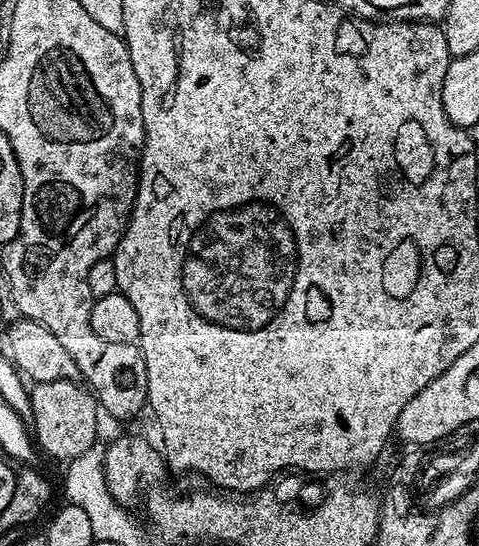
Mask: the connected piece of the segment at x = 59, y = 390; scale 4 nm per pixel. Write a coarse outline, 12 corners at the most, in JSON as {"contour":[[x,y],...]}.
{"contour":[[67,379],[28,392],[31,433],[68,463],[98,444],[97,398]]}

